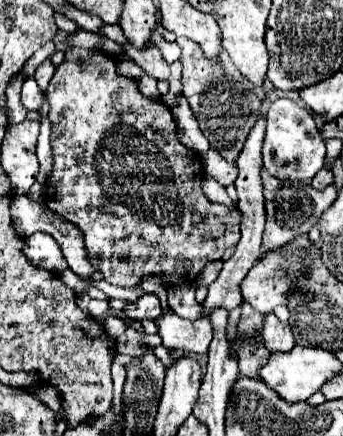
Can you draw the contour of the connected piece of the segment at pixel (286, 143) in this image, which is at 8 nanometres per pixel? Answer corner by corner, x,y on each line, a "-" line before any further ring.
276,99
266,113
266,123
266,139
262,147
266,171
280,181
310,183
326,163
326,145
312,115
290,99

